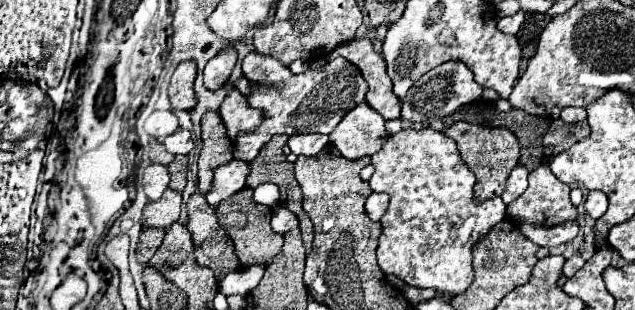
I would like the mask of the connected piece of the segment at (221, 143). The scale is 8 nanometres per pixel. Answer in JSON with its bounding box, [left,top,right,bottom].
[198,113,232,193]

